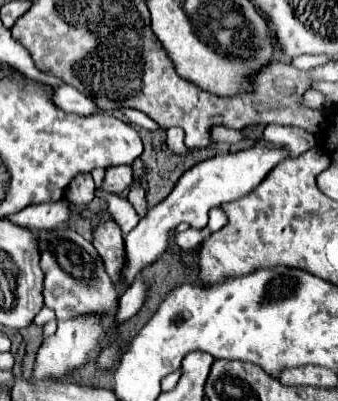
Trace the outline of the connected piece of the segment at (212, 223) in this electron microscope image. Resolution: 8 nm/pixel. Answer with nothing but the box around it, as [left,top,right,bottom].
[209,208,227,232]

